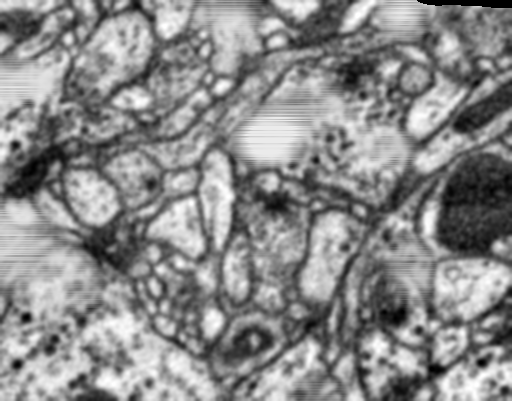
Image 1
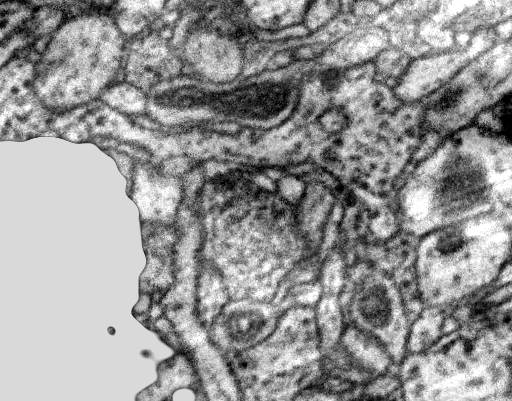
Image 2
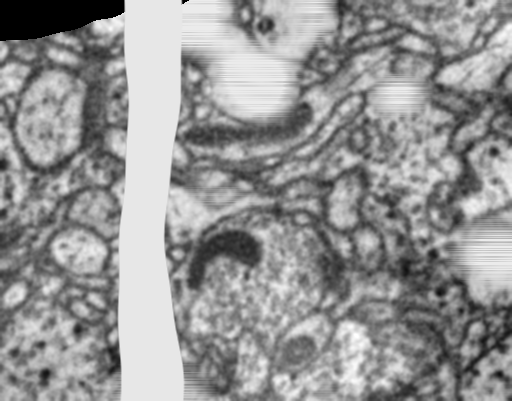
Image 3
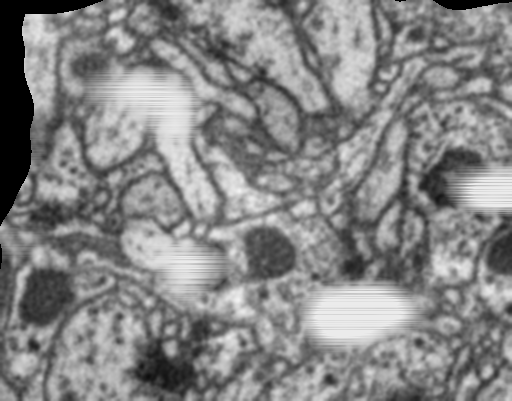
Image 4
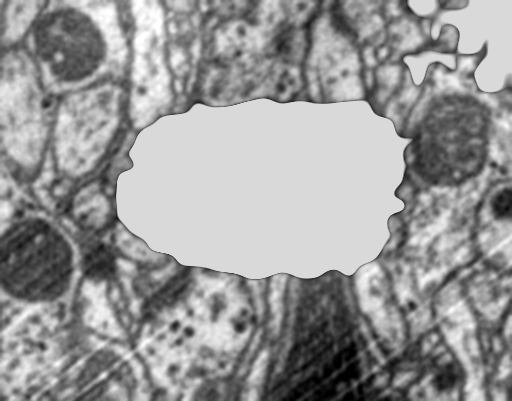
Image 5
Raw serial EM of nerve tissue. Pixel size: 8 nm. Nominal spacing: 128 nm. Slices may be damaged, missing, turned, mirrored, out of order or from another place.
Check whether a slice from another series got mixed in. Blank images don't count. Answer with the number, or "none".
none

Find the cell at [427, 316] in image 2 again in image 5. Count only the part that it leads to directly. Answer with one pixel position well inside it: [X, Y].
[440, 387]

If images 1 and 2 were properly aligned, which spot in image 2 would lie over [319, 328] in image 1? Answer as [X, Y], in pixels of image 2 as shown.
[297, 318]

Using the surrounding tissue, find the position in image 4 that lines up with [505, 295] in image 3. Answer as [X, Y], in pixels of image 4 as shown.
[510, 319]

